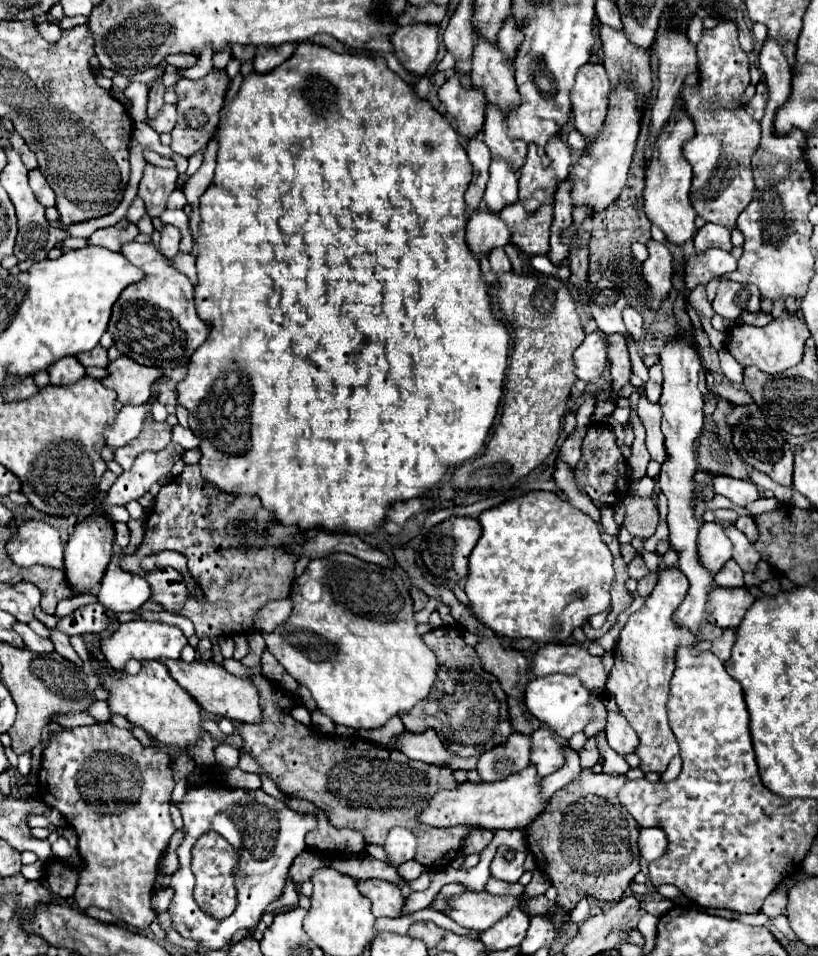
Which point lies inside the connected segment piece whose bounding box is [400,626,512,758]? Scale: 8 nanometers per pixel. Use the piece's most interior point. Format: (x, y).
(483, 721)

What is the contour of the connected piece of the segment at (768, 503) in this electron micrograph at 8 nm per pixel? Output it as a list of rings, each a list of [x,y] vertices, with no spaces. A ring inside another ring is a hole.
[[[758,498],[758,500],[754,500],[752,504],[748,504],[746,510],[748,510],[752,516],[756,516],[756,514],[762,514],[762,512],[774,510],[776,506],[778,506],[778,502],[776,502],[774,498]]]

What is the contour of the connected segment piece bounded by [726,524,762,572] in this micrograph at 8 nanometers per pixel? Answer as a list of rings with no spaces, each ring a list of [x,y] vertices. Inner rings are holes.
[[[728,524],[728,526],[726,526],[726,534],[728,534],[728,538],[730,538],[732,544],[734,544],[734,554],[732,554],[732,558],[738,562],[738,566],[740,566],[744,572],[754,572],[756,566],[758,566],[758,562],[762,560],[760,554],[758,554],[758,550],[748,542],[748,538],[746,538],[740,530],[736,530],[736,526]]]

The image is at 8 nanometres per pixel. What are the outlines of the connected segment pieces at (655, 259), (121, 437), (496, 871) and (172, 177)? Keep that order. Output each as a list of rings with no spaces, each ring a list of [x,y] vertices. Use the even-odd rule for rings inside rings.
[[[650,238],[646,248],[648,248],[648,260],[642,264],[642,274],[644,274],[644,280],[648,282],[648,290],[650,290],[648,304],[654,310],[654,308],[658,308],[660,300],[664,300],[668,296],[668,292],[672,290],[674,268],[672,268],[672,254],[666,244]]]
[[[146,404],[142,406],[124,406],[112,428],[106,430],[106,444],[112,448],[120,448],[124,444],[128,444],[130,440],[134,440],[142,428],[144,428],[144,420],[148,416],[148,408]]]
[[[500,846],[496,850],[496,856],[490,864],[490,872],[496,880],[504,882],[518,882],[524,872],[524,860],[526,854],[520,850],[512,850],[508,846]]]
[[[146,164],[144,176],[140,180],[138,196],[144,200],[148,216],[158,218],[166,210],[166,200],[176,190],[176,178],[178,172],[174,168],[168,170]]]

